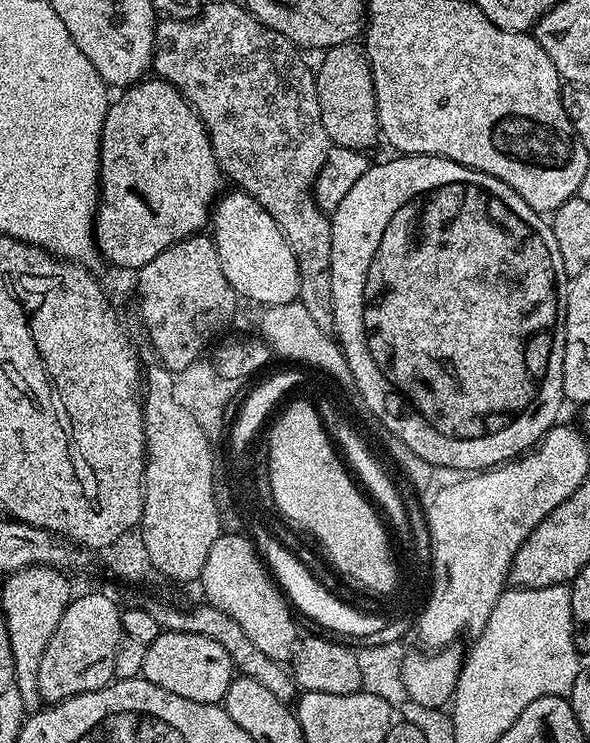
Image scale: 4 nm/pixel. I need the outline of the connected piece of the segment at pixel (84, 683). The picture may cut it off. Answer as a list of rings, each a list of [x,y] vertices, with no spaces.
[[[88,592],[85,596],[72,598],[65,606],[58,628],[50,638],[46,652],[42,655],[38,671],[38,694],[45,705],[61,704],[75,696],[104,688],[114,679],[114,650],[122,638],[120,630],[121,605],[116,605],[104,592]]]

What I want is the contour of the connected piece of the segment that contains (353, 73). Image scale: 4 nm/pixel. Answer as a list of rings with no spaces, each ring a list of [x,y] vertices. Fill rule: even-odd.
[[[359,43],[339,44],[327,49],[315,69],[318,110],[322,110],[322,127],[337,148],[367,153],[381,139],[378,102],[374,90],[368,54]]]

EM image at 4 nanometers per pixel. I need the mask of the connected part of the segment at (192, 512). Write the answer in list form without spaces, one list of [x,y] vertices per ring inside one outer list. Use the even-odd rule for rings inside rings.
[[[161,366],[146,374],[146,383],[142,388],[142,396],[147,401],[144,410],[144,509],[138,525],[139,534],[146,544],[151,567],[168,580],[181,580],[188,584],[199,581],[202,566],[206,566],[206,554],[210,554],[210,546],[222,534],[220,528],[220,508],[216,505],[217,489],[212,486],[216,464],[212,460],[213,441],[194,422],[194,414],[186,410],[178,398],[174,398],[175,375]]]

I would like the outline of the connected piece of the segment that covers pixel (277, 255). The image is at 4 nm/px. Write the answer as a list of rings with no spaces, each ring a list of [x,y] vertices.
[[[243,190],[221,195],[210,216],[210,232],[222,262],[222,274],[226,274],[226,282],[237,297],[264,304],[260,306],[290,304],[299,297],[298,262],[294,262],[294,254],[274,218],[253,196]]]

